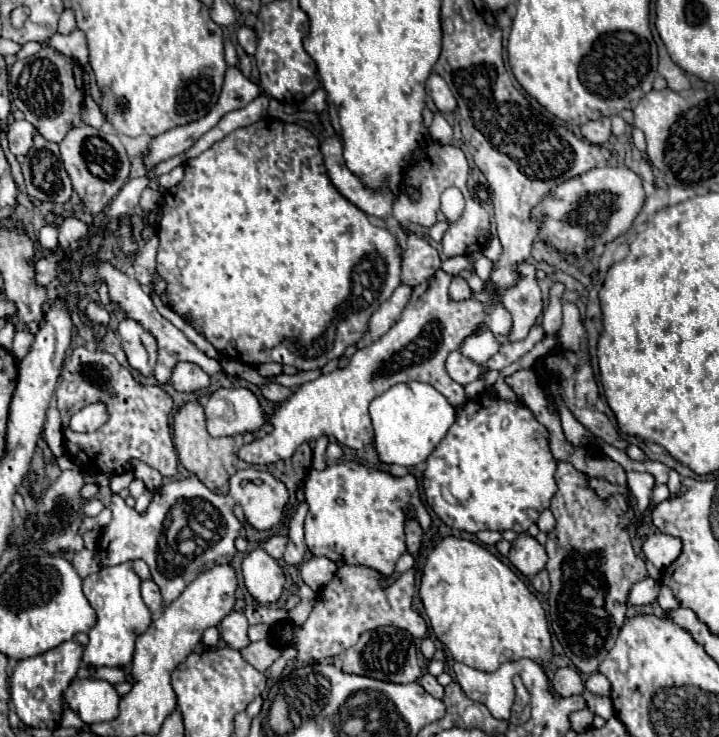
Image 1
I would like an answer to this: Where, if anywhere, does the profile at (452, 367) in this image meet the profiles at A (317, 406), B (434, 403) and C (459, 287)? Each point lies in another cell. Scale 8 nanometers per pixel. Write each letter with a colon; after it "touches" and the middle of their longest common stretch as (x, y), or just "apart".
A: touches (446, 370)
B: apart
C: apart

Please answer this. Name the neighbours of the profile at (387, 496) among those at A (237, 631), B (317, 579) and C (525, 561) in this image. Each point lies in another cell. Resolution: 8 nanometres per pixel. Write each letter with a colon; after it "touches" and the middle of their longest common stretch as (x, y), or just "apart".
A: apart
B: touches (327, 558)
C: apart

